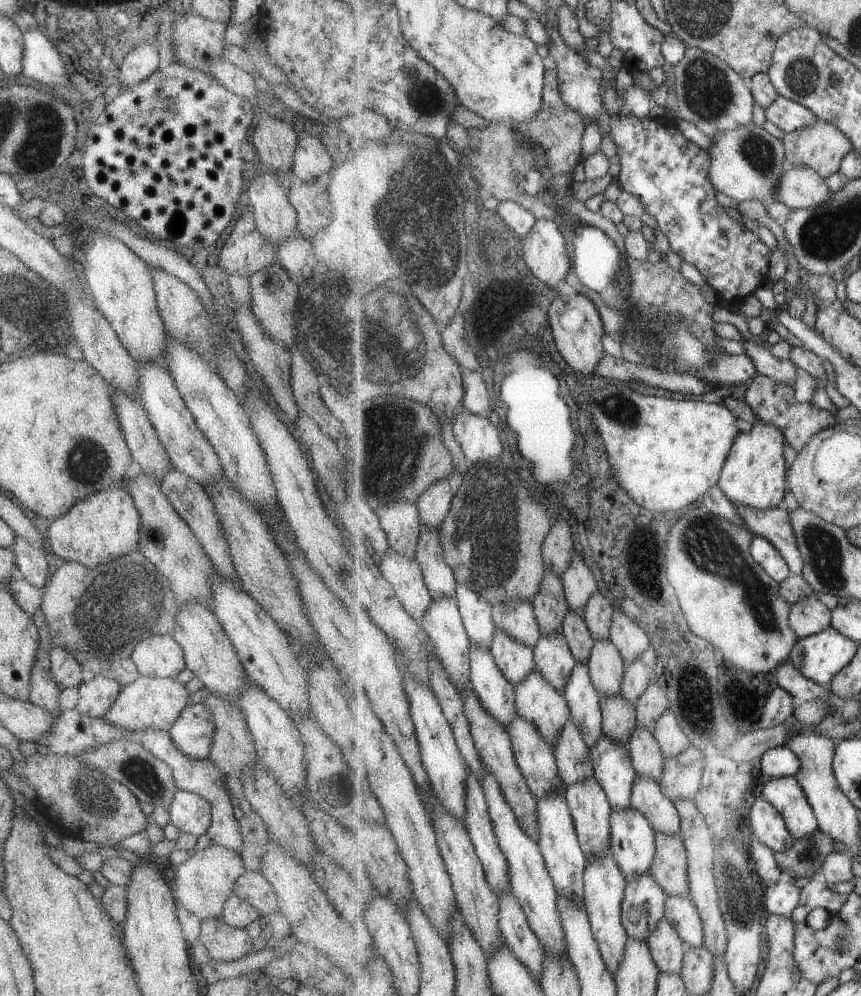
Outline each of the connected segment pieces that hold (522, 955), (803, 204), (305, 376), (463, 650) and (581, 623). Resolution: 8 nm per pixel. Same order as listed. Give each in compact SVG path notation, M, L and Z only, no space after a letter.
M503 891L498 894L498 898L500 899L499 926L504 942L513 950L517 959L540 980L546 950L530 926L527 914L523 911L519 900L512 892Z
M789 166L774 197L791 209L807 209L829 200L833 191L824 178L809 166Z
M294 342L290 344L288 351L290 352L290 388L296 406L316 423L322 434L329 436L329 438L341 445L342 441L347 437L348 430L320 400L318 373L295 349Z
M448 595L435 597L432 606L429 606L429 609L421 621L421 626L423 626L424 630L428 633L434 652L446 667L453 682L455 682L459 690L463 692L467 685L471 685L470 649L472 648L472 640L466 630L457 598L449 597Z
M570 608L564 621L562 634L566 637L575 659L588 664L596 639L593 637L584 616Z

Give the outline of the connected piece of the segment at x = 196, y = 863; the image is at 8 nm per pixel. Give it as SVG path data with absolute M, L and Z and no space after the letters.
M215 844L190 853L187 860L172 869L174 877L170 885L174 901L200 920L220 916L225 898L232 894L235 878L246 871L237 851Z

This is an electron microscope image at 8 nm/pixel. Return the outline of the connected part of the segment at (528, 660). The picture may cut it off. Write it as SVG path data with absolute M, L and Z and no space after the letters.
M500 627L495 630L492 652L497 665L515 686L537 667L531 646L520 642L515 636Z

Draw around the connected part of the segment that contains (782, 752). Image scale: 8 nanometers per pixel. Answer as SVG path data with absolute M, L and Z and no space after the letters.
M787 744L768 750L759 759L762 773L769 778L796 777L802 768L799 756Z

